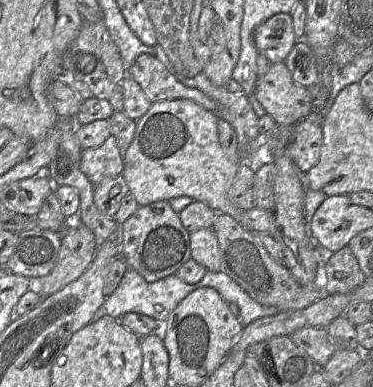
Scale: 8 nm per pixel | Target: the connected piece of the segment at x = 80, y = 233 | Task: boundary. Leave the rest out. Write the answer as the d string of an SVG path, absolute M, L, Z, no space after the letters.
M67 219L67 230L52 271L40 280L40 295L47 297L78 279L91 264L98 242L94 233L84 224Z

